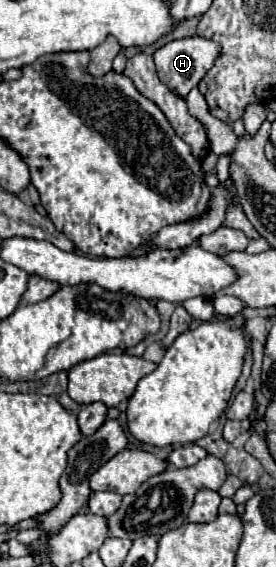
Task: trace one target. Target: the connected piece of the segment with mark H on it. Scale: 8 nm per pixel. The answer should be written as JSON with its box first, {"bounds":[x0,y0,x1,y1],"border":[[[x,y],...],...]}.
{"bounds":[154,37,220,97],"border":[[[188,37],[188,39],[170,41],[164,47],[160,47],[154,53],[154,61],[158,67],[160,81],[166,83],[180,97],[186,97],[190,93],[190,89],[194,89],[204,79],[206,71],[210,71],[210,67],[218,61],[218,55],[220,55],[218,43],[214,43],[210,39],[202,39],[202,37]]]}

